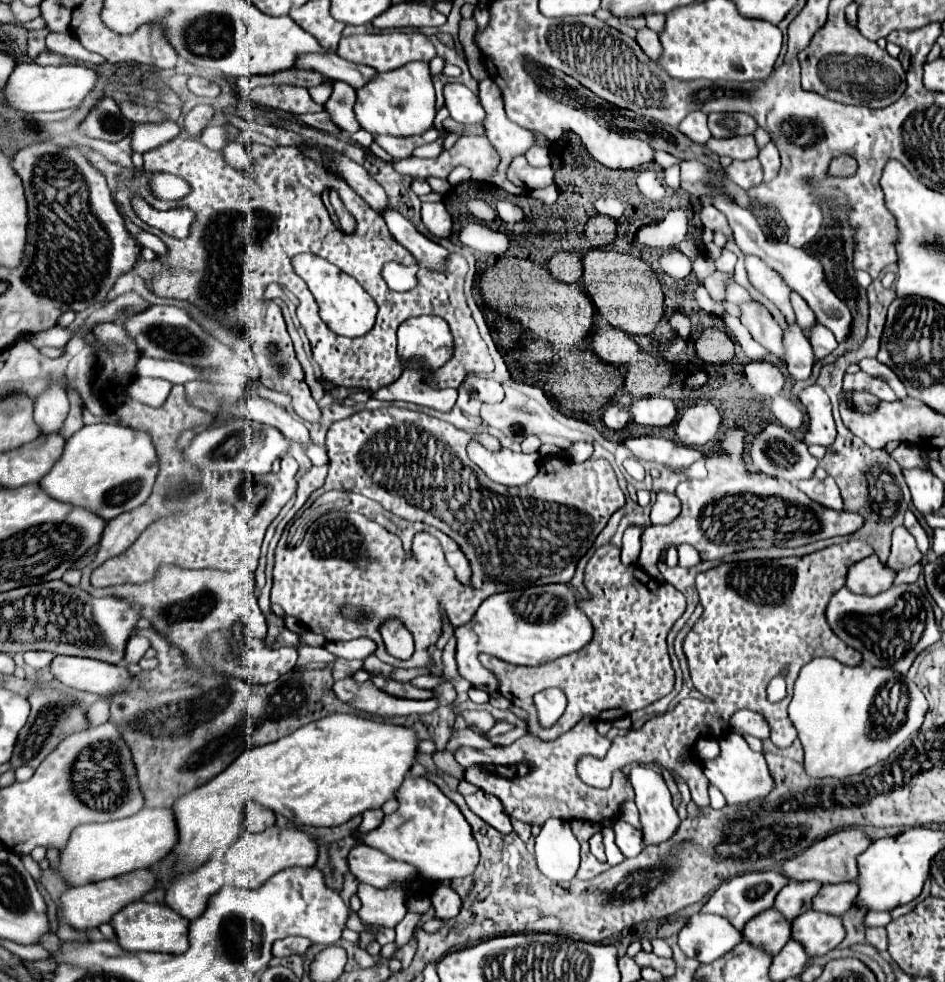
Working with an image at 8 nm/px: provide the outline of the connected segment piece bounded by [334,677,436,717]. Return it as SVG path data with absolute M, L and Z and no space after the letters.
M352 677L336 681L334 695L340 701L346 701L348 705L352 705L354 709L360 709L364 713L378 715L378 717L400 717L400 715L410 715L410 713L428 713L436 709L434 699L428 699L428 701L396 699L376 689L372 681L356 683Z

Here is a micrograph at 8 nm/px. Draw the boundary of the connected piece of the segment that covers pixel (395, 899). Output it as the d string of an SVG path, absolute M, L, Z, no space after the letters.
M360 883L358 897L362 907L358 911L360 919L366 923L396 927L406 915L406 893L416 889L406 889L404 885L394 885L394 889L374 889L372 885Z

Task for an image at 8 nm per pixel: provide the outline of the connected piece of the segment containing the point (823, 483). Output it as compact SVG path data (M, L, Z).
M810 477L810 479L800 481L798 487L810 499L818 501L820 505L830 507L830 509L842 509L842 495L840 495L840 489L838 489L838 485L836 485L836 481L832 477L826 477L826 479Z

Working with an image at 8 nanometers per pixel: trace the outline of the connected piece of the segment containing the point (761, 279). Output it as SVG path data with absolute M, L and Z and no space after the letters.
M744 255L746 259L746 271L748 271L748 281L752 283L754 289L758 289L762 295L766 295L786 317L786 321L794 321L794 311L790 307L790 287L782 281L782 277L770 269L760 257L754 255Z

